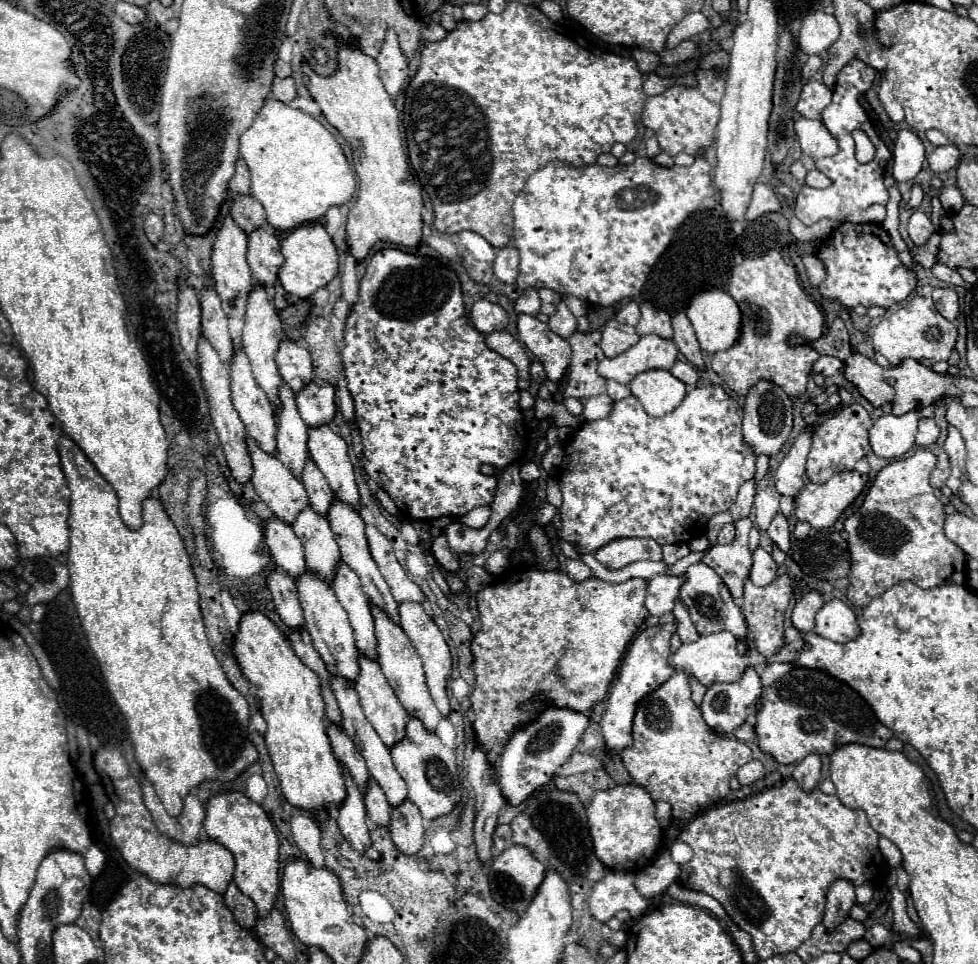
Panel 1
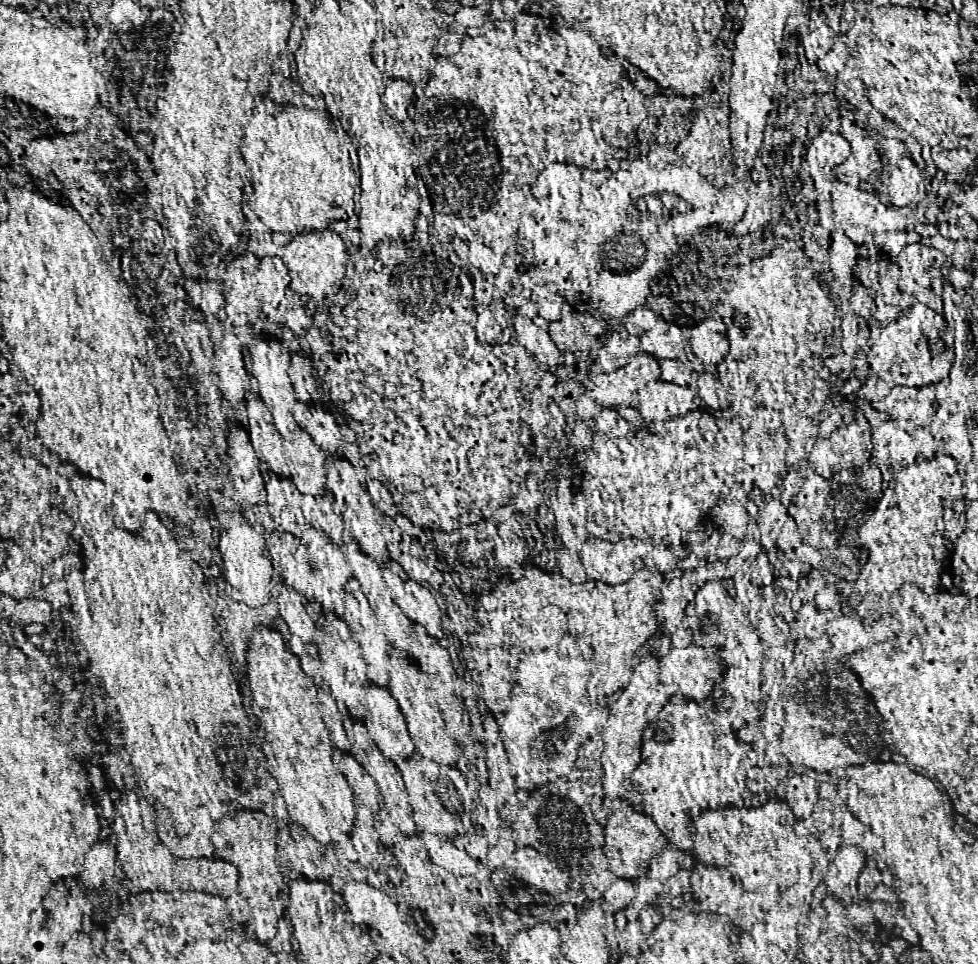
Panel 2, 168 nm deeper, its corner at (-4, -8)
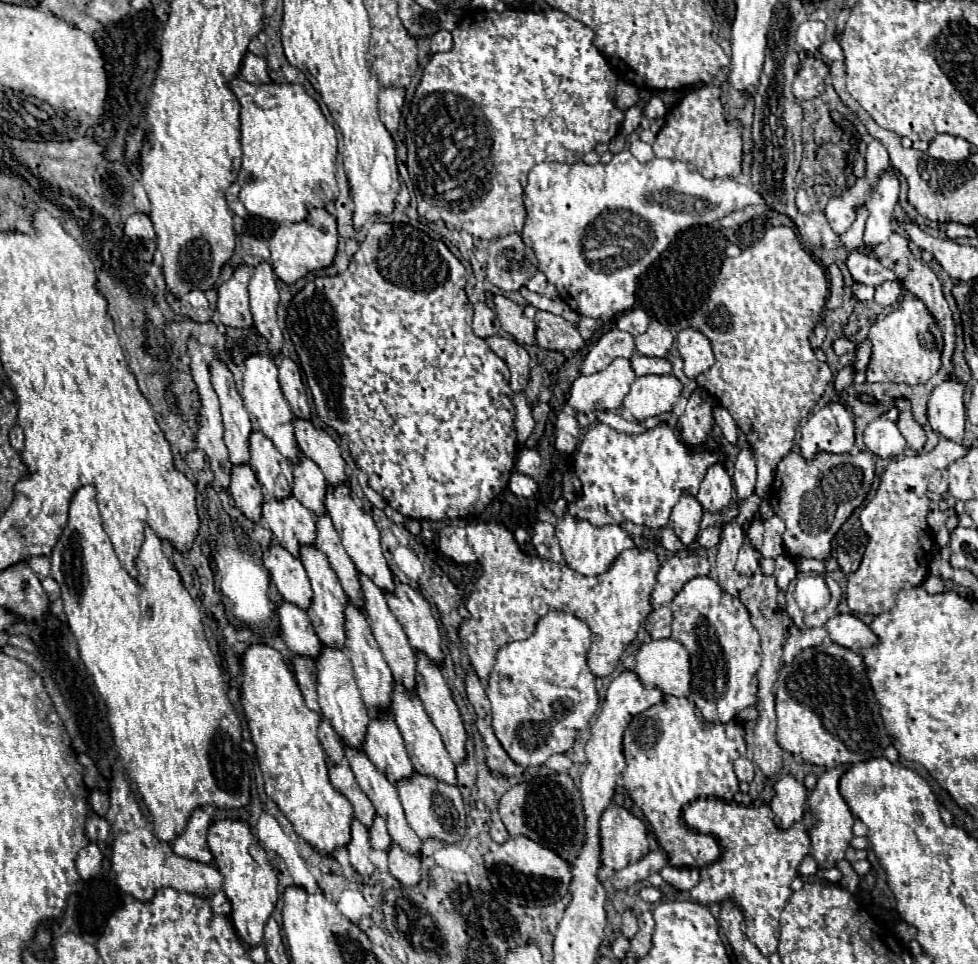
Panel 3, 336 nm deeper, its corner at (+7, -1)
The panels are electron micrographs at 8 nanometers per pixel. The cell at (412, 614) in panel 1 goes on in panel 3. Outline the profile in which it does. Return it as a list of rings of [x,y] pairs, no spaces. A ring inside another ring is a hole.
[[[417,654],[417,688],[415,688],[419,700],[423,702],[425,706],[425,712],[429,714],[431,722],[435,724],[435,728],[439,730],[441,738],[443,738],[443,744],[451,756],[451,760],[455,764],[461,764],[467,756],[465,752],[465,742],[467,742],[467,732],[465,732],[465,726],[463,726],[463,720],[461,720],[461,714],[457,710],[457,704],[453,702],[453,696],[451,696],[451,690],[449,686],[445,684],[443,676],[441,676],[441,670],[429,662],[423,654]]]

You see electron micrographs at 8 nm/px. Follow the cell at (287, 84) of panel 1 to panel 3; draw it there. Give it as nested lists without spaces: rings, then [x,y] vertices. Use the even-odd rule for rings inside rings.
[[[245,52],[239,76],[251,84],[265,84],[269,82],[269,72],[267,72],[267,62],[261,56],[255,56],[251,52]]]

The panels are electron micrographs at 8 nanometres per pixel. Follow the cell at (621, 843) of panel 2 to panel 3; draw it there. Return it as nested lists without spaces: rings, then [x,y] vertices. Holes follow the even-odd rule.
[[[611,804],[601,816],[601,862],[621,870],[649,854],[645,824],[625,808]]]

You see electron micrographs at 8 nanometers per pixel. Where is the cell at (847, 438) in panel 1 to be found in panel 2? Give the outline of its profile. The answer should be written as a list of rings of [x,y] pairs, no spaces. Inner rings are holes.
[[[854,409],[852,413],[844,415],[844,423],[832,431],[832,435],[828,439],[820,439],[812,445],[808,461],[812,465],[812,469],[824,477],[830,479],[834,473],[842,471],[842,469],[858,469],[862,467],[868,457],[874,453],[874,441],[872,441],[872,431],[870,431],[870,423],[864,417],[864,413],[860,409]]]

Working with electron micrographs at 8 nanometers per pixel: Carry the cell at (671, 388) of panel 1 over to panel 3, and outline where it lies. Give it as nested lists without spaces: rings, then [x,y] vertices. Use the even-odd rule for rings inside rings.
[[[673,374],[641,376],[631,384],[623,408],[627,408],[637,422],[645,422],[645,418],[671,412],[681,390],[683,386]]]

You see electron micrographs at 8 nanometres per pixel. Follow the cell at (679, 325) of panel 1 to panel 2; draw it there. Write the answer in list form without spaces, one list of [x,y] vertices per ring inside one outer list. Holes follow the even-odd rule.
[[[702,371],[696,379],[696,387],[698,387],[698,393],[700,393],[702,401],[706,401],[710,407],[724,409],[728,405],[726,389],[716,375],[712,375],[708,371]]]

